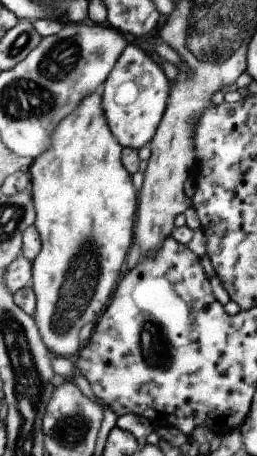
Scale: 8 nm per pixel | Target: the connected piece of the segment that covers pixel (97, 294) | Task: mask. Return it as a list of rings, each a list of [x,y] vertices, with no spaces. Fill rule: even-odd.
[[[101,92],[88,94],[81,102],[81,106],[77,106],[77,110],[73,110],[67,118],[63,118],[56,126],[57,130],[53,129],[53,146],[49,146],[49,150],[45,154],[41,153],[33,160],[29,160],[26,171],[29,173],[31,179],[30,191],[32,192],[32,201],[36,212],[36,219],[34,222],[35,228],[40,234],[41,248],[40,253],[37,254],[35,260],[32,260],[32,280],[33,292],[36,296],[36,312],[33,315],[37,328],[41,333],[42,341],[45,346],[53,352],[55,356],[64,356],[65,354],[77,354],[79,347],[79,330],[83,328],[87,322],[94,322],[97,316],[103,314],[105,307],[111,300],[111,294],[115,290],[115,282],[119,280],[121,268],[125,264],[125,258],[130,252],[129,248],[134,241],[134,218],[135,210],[137,210],[138,191],[133,187],[131,181],[132,176],[124,167],[122,161],[122,146],[120,142],[113,136],[110,131],[102,105]]]

